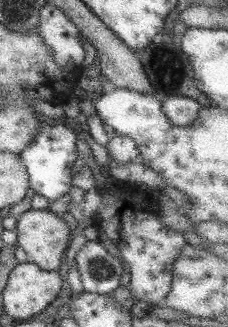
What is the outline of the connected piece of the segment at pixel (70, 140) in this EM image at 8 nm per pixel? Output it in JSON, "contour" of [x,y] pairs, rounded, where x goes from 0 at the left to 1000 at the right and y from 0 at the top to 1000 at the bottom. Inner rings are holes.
{"contour":[[[189,367],[167,382],[167,404],[127,434],[127,443],[75,471],[118,517],[136,578],[154,593],[197,602],[224,624],[298,593],[320,572],[311,529],[346,477],[329,446],[333,428],[320,394],[294,376],[215,382]]]}

